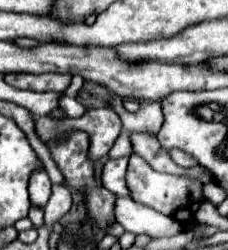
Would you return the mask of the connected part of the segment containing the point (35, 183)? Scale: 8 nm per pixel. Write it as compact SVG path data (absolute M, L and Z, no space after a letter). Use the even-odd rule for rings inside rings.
M38 168L32 176L30 176L30 184L28 184L28 190L30 190L30 198L32 198L32 204L34 206L44 206L44 202L48 202L50 198L50 178L46 174L44 168Z

